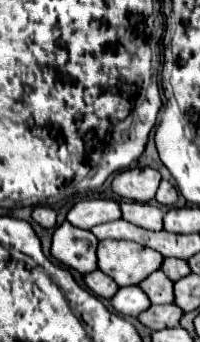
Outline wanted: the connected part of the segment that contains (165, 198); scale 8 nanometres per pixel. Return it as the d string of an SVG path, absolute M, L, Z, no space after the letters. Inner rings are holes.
M162 181L154 199L156 199L156 203L160 203L160 205L174 205L176 199L178 199L178 193L176 193L176 189L174 189L172 183Z

